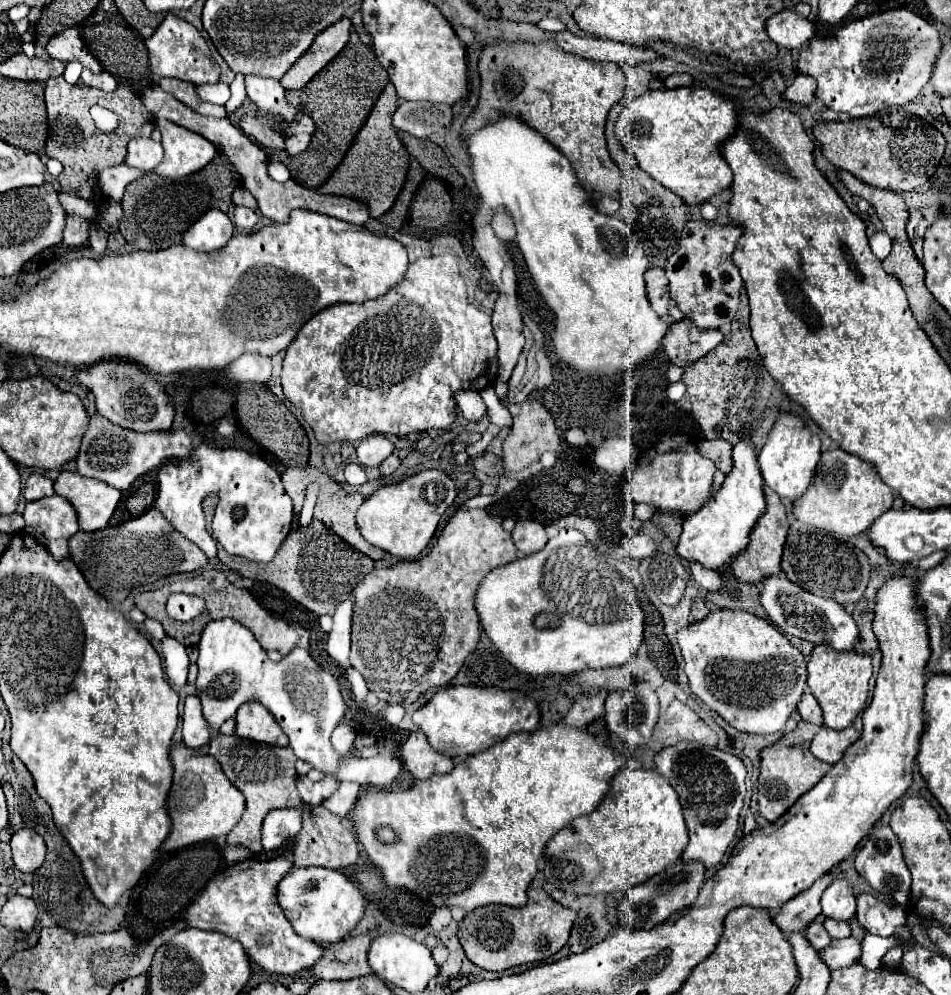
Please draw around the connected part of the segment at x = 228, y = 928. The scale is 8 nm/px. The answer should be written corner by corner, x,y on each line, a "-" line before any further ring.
284,857
270,861
244,859
224,871
216,873
198,895
198,899
184,913
188,927
218,931
242,943
246,955
264,971
276,975
294,975
310,969
324,955
324,947
318,947
310,939
300,939
292,933
292,927
276,903
276,883
292,869
292,863

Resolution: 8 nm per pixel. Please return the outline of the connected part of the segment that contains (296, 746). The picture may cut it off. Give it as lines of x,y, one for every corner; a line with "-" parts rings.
218,619
208,623
208,627
202,631
200,643
198,643
200,655
198,655
198,679
196,679
196,689
198,689
198,697
202,701
202,713
204,719
212,731
212,735
220,733
220,725
234,717
238,707
250,699
256,699
258,703
262,703
264,707
268,707
268,711
276,717
278,725
282,727
282,731
288,735
290,739
290,747
294,749
296,757
310,763
314,769
322,771
326,777
336,777
338,781
354,781
360,785
376,785
376,787
384,787
390,785
396,775
400,773
400,761
394,755
376,755
370,759
362,759
362,757
348,757
348,755
340,755
336,753
336,749
330,743
330,735
334,731
334,727
340,723
346,705
344,699
340,697
340,687
338,681
334,679
334,675
330,675
328,671
324,671
322,667
318,667
318,663
310,657
310,653
302,647
294,649
290,655
286,655
280,663
272,663
264,649
260,647
260,643
254,639
252,631
246,629
244,625
240,625
234,619

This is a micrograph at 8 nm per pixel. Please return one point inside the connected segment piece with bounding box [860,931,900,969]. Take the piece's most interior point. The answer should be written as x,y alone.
874,947

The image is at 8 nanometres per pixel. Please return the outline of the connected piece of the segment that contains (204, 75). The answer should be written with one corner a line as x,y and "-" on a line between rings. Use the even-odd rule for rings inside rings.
166,13
164,21
158,25
154,35
146,41
146,47
148,47
152,73
160,77
176,77
182,81
190,81
194,85
218,83
220,79
220,67
214,61
202,33
188,21
176,17
174,13

